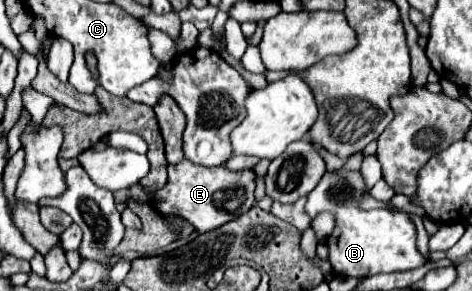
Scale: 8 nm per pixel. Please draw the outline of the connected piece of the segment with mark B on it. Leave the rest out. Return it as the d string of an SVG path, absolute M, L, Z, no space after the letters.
M340 167L336 171L326 171L320 183L310 191L306 201L306 213L316 217L316 213L332 211L336 217L334 233L326 239L328 261L338 275L376 275L376 273L394 273L422 267L426 263L424 255L416 247L416 229L410 217L404 213L390 213L380 209L364 211L360 207L362 187L350 191L350 179L362 177L360 171L348 171Z

